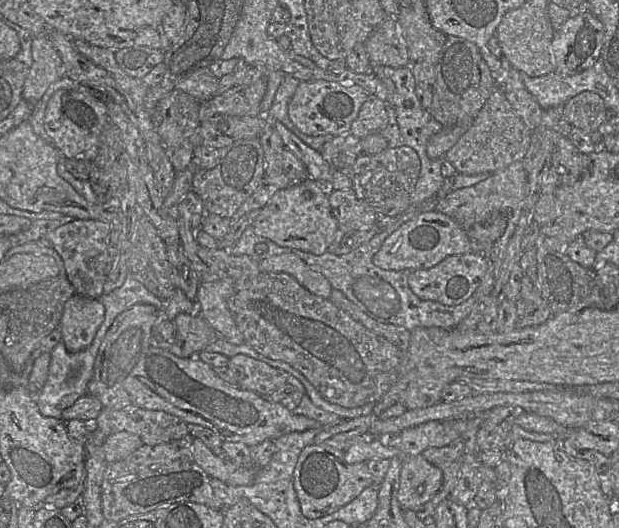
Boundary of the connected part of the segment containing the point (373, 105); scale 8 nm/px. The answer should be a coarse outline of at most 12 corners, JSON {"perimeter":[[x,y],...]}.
{"perimeter":[[369,95],[350,133],[363,138],[387,124],[386,103]]}

